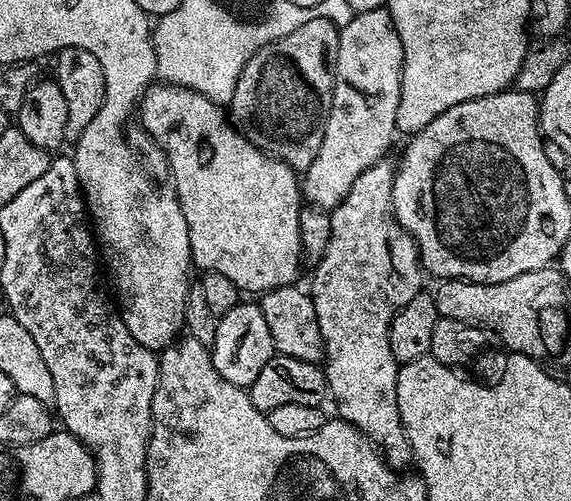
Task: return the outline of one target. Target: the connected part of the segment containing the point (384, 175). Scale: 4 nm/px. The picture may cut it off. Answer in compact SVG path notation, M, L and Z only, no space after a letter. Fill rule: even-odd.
M383 161L364 169L364 173L360 173L360 177L356 177L352 189L348 189L348 197L344 197L344 201L340 201L340 205L329 212L330 240L328 241L328 249L324 249L321 259L317 260L315 267L318 268L314 271L314 280L311 281L310 287L308 286L308 294L314 301L316 321L320 321L320 337L322 338L322 350L324 352L324 370L328 384L328 395L332 403L334 399L335 405L338 406L337 418L344 420L345 423L350 423L357 431L368 436L371 443L380 449L389 466L395 469L406 469L411 466L414 454L410 448L408 437L404 433L404 425L400 421L400 409L396 401L396 381L398 380L400 364L396 361L396 357L392 357L390 326L396 317L396 313L400 309L404 309L404 305L408 305L408 301L412 301L412 297L416 297L423 290L424 272L421 263L418 262L418 247L414 244L413 237L402 229L402 226L396 221L392 209L392 185L394 184L395 170L395 164L390 163L390 161Z

